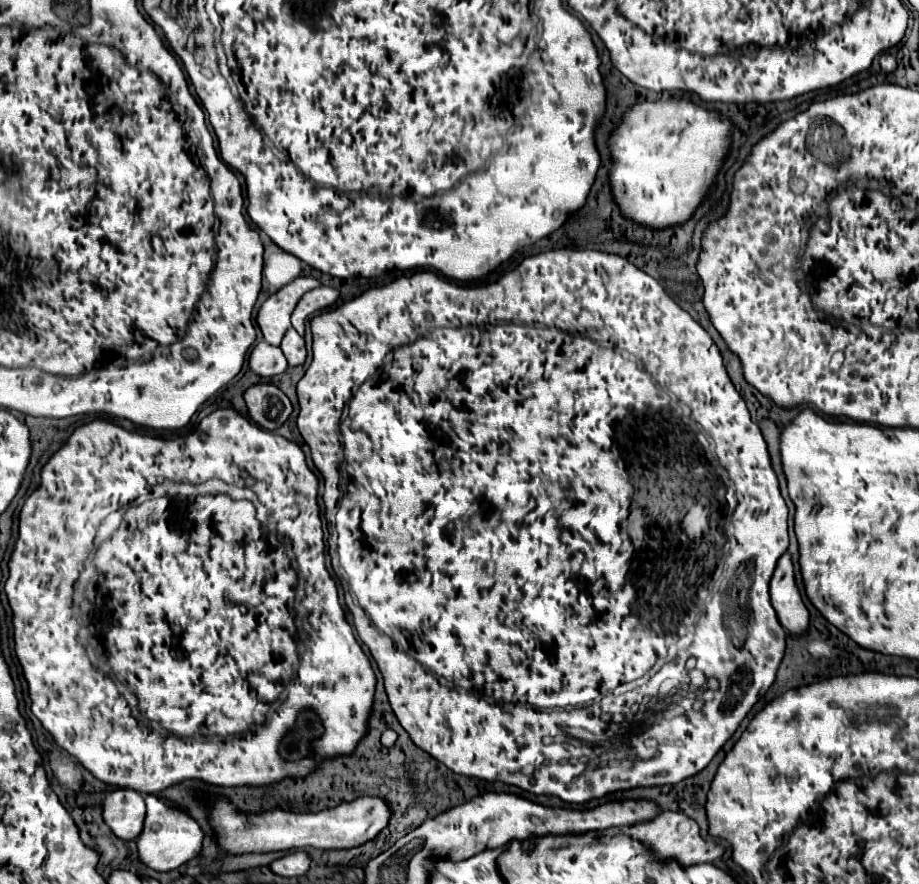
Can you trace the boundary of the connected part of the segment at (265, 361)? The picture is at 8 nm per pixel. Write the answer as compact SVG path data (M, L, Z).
M268 342L256 344L256 348L250 354L248 364L250 364L250 370L260 376L276 376L288 368L288 362L282 354L282 348L270 346Z

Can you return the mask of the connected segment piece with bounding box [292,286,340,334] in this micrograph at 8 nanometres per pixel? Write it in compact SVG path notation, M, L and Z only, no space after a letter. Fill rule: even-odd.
M320 286L320 288L306 292L292 314L292 326L298 330L298 334L304 334L306 316L312 316L312 314L332 306L338 298L340 298L340 292L334 288L328 288L328 286Z

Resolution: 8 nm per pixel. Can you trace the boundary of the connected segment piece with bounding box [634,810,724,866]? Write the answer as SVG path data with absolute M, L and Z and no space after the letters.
M664 810L656 820L636 824L634 826L634 838L638 838L642 844L650 846L658 858L676 858L682 866L714 862L716 858L722 858L722 854L724 854L724 848L718 842L704 840L700 836L700 828L692 818L688 818L686 814L670 812L670 810Z

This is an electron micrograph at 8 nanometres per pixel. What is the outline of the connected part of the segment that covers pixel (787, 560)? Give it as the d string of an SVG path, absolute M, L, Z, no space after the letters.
M790 552L782 554L782 558L778 560L778 566L770 580L770 598L780 624L788 632L802 634L808 628L810 614L802 602L798 584L794 578L794 564L792 564Z

